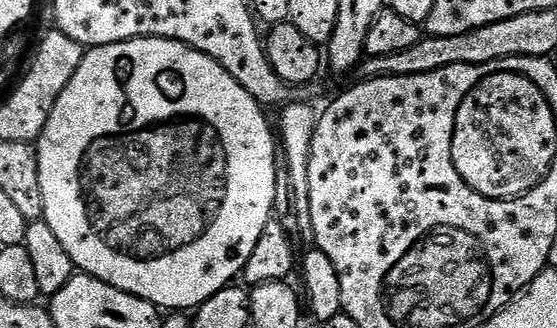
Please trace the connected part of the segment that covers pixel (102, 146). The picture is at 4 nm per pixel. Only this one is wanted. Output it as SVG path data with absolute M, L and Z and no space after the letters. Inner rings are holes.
M131 38L129 42L91 47L62 96L58 96L50 120L46 120L46 128L35 143L38 180L42 180L43 221L54 228L54 236L62 240L62 248L66 248L77 271L146 300L164 312L188 312L198 308L207 298L243 275L246 260L250 260L258 244L258 236L262 236L274 214L278 142L272 139L272 130L263 113L260 103L255 102L246 88L239 86L213 58L184 42L169 38Z

